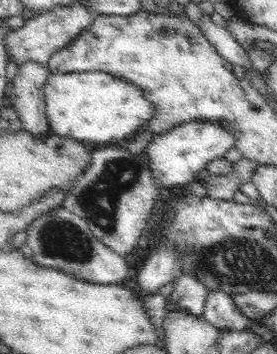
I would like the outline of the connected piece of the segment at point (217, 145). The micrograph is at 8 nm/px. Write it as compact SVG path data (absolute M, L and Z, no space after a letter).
M188 121L161 132L149 141L143 153L157 187L173 188L175 185L198 181L202 169L211 160L223 158L237 142L235 136L218 123L210 121Z

